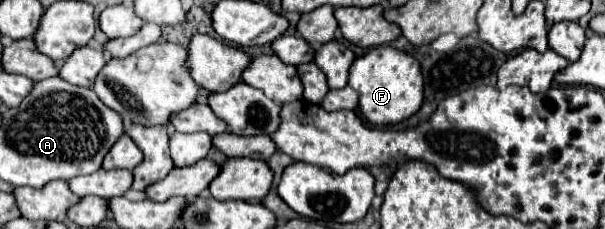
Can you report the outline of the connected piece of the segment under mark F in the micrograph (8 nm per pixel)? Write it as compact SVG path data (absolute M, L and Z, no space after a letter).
M389 45L369 49L349 69L349 85L359 93L359 111L371 125L395 125L419 111L423 101L423 77L419 63Z

